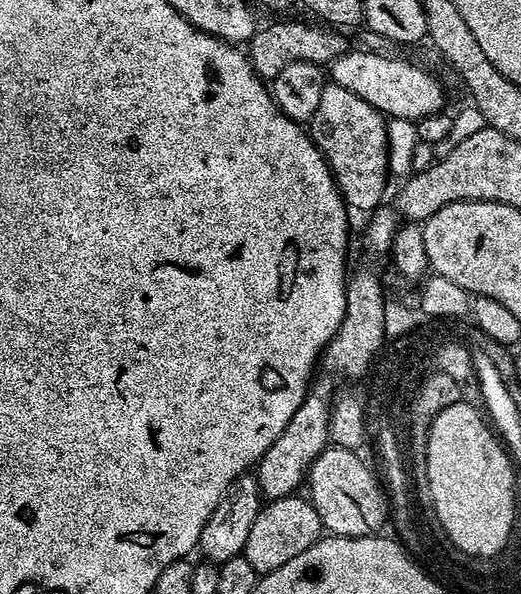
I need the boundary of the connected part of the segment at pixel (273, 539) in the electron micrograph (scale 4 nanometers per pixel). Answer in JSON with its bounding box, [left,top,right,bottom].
[241,497,324,576]

